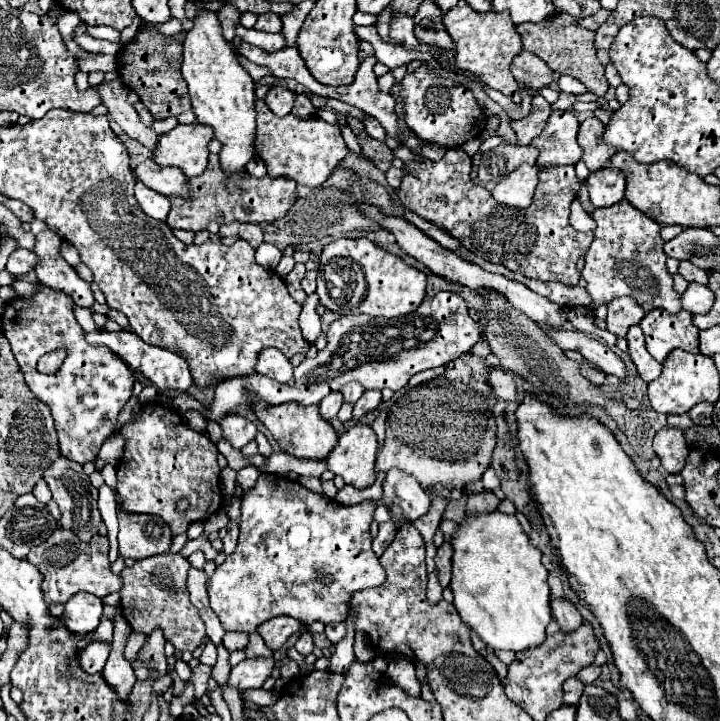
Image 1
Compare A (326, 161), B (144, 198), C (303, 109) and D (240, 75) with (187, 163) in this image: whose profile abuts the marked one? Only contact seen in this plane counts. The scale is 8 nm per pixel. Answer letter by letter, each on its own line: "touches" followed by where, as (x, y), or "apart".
A: apart
B: apart
C: apart
D: touches (207, 125)

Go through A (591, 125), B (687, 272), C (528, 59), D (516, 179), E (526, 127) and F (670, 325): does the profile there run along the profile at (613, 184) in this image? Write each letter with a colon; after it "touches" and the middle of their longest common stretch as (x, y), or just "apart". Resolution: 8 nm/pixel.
A: touches (601, 167)
B: apart
C: apart
D: apart
E: apart
F: apart

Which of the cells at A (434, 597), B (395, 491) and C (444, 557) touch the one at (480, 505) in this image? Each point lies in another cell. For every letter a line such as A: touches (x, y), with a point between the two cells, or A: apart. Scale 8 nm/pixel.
A: apart
B: apart
C: apart

